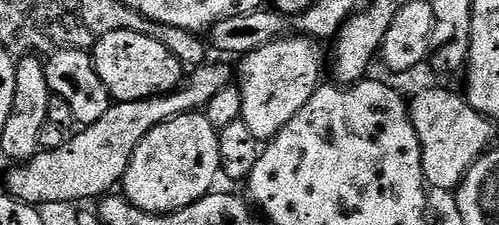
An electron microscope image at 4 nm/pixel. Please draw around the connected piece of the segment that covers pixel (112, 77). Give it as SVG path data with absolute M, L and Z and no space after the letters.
M120 27L113 29L111 35L103 35L103 39L97 41L91 56L95 71L99 71L99 79L103 79L114 102L159 97L162 93L172 93L183 81L181 60L171 55L163 43L135 31L123 31Z

